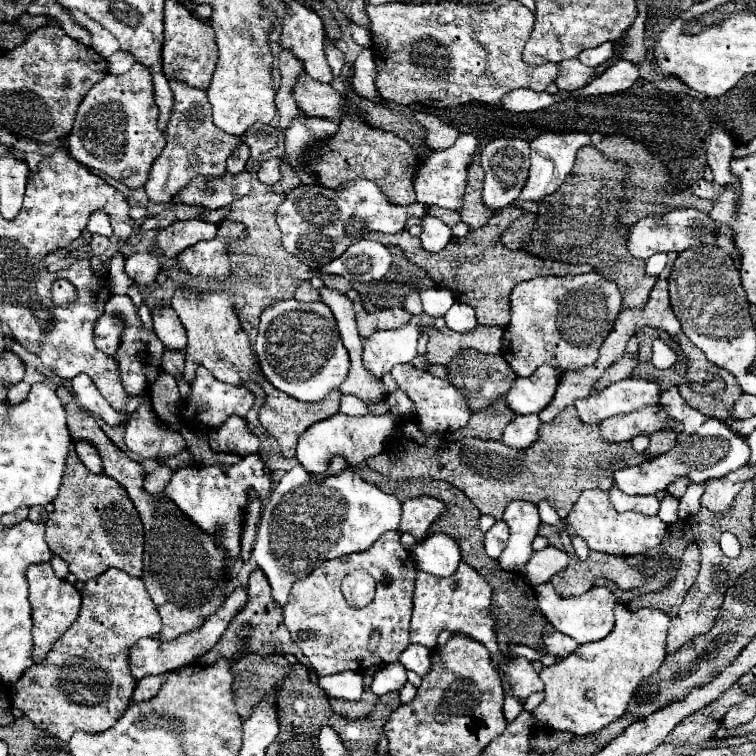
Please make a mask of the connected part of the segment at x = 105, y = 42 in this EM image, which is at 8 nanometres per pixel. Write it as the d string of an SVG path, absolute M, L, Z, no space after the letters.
M70 10L70 14L74 16L74 20L80 24L80 26L84 26L90 34L92 34L92 48L96 50L96 52L100 52L104 58L108 58L108 56L112 56L116 50L120 50L120 46L118 46L118 42L114 40L114 36L104 28L100 28L94 20L88 20L86 16L82 16L82 12L72 12Z

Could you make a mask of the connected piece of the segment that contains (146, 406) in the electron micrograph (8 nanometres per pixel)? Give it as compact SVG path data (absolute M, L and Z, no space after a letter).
M145 402L138 407L138 410L130 416L128 424L126 424L126 446L140 454L142 458L156 458L156 460L162 460L162 458L168 458L168 456L174 456L178 454L180 450L186 448L186 442L182 438L180 432L168 432L166 426L157 425L157 416L152 408L150 402Z

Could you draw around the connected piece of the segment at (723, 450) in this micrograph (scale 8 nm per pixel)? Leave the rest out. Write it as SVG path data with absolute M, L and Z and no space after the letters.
M710 416L700 426L698 432L686 438L686 442L676 444L666 454L660 454L638 466L628 466L614 474L616 486L626 494L656 494L668 488L678 476L688 476L690 482L706 482L712 478L722 478L748 462L748 440L746 436L734 432L724 420Z

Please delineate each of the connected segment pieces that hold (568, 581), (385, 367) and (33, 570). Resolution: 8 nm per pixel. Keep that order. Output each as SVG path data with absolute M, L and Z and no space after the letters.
M592 552L590 556L592 558L588 558L588 560L578 560L572 556L566 570L552 576L550 582L560 596L566 596L566 598L568 596L582 596L594 586L594 580L600 578L600 574L602 574L600 564L596 562L600 554Z
M414 316L402 330L380 330L368 336L364 340L364 366L382 378L392 366L412 362L418 354L418 324L420 316Z
M48 562L32 564L26 572L28 586L30 586L30 604L32 604L32 658L34 662L44 660L52 644L70 628L70 624L78 618L81 608L82 595L68 580L62 580L54 574Z

